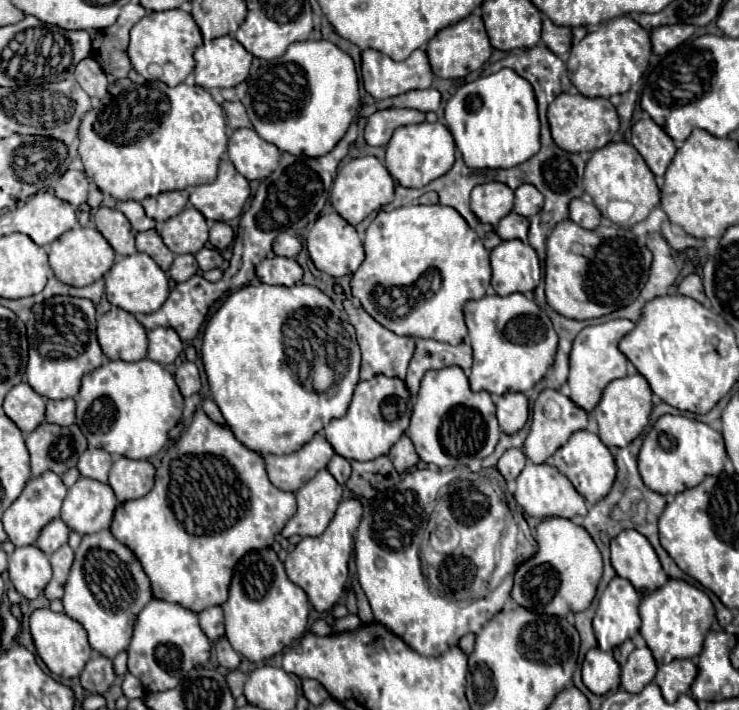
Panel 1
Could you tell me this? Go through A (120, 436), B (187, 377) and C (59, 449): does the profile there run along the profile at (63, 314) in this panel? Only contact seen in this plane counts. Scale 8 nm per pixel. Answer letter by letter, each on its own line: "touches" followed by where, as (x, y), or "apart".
A: touches (85, 374)
B: apart
C: apart

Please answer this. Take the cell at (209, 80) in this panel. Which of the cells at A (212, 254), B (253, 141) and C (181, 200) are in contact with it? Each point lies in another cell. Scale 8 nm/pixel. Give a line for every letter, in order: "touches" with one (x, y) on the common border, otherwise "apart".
A: apart
B: apart
C: apart

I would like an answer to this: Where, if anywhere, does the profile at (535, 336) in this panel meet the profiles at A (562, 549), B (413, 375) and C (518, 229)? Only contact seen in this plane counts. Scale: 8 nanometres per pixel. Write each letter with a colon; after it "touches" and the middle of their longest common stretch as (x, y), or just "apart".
A: apart
B: touches (471, 355)
C: apart

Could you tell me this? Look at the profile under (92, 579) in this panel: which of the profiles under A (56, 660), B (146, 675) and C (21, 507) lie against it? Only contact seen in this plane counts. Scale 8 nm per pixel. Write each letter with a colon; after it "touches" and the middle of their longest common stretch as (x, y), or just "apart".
A: touches (83, 627)
B: touches (135, 622)
C: apart

